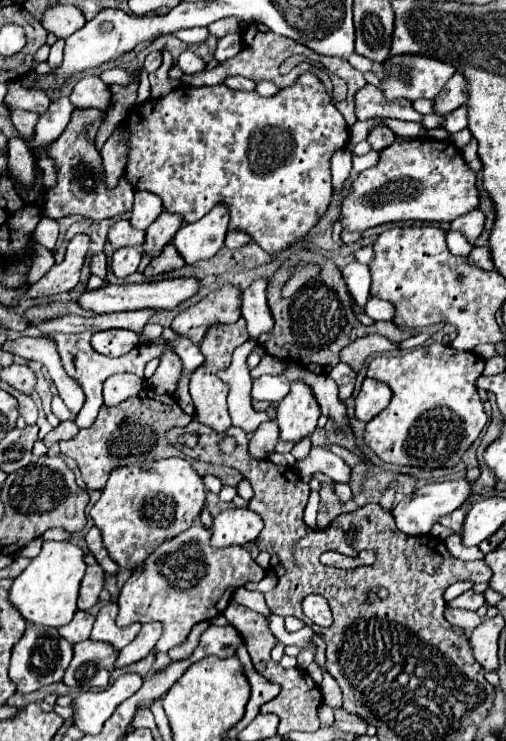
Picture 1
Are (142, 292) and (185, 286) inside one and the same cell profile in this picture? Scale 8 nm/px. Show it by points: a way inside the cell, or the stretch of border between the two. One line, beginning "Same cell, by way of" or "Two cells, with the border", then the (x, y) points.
Same cell, by way of (164, 292)

